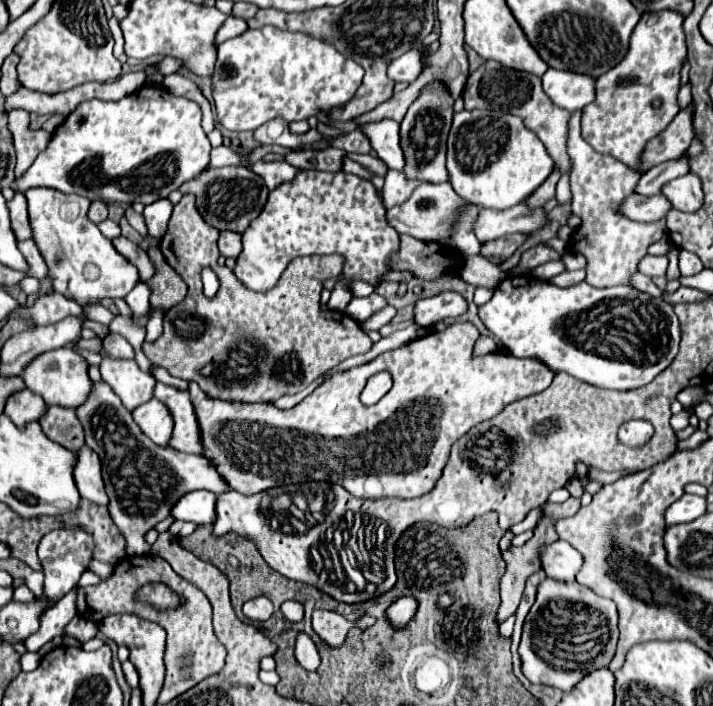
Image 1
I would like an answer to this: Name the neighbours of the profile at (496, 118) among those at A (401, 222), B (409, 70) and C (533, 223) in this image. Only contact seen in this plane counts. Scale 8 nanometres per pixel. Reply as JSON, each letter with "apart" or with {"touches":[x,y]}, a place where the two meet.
{"A":{"touches":[457,193]},"B":"apart","C":{"touches":[500,209]}}

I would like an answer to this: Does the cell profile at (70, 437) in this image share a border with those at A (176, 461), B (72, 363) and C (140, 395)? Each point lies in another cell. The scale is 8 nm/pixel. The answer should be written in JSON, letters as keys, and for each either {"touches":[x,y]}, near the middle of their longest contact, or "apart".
{"A":{"touches":[81,426]},"B":{"touches":[61,406]},"C":"apart"}

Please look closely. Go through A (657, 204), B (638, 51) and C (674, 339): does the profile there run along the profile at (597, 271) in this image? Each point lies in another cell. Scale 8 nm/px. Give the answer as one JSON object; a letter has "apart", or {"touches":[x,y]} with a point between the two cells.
{"A":{"touches":[635,219]},"B":{"touches":[595,150]},"C":{"touches":[608,286]}}

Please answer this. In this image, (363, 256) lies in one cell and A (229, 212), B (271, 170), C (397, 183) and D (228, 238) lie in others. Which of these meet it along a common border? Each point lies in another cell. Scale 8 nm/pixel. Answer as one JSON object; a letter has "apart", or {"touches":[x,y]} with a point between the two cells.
{"A":{"touches":[258,214]},"B":{"touches":[286,182]},"C":{"touches":[382,201]},"D":{"touches":[241,246]}}

